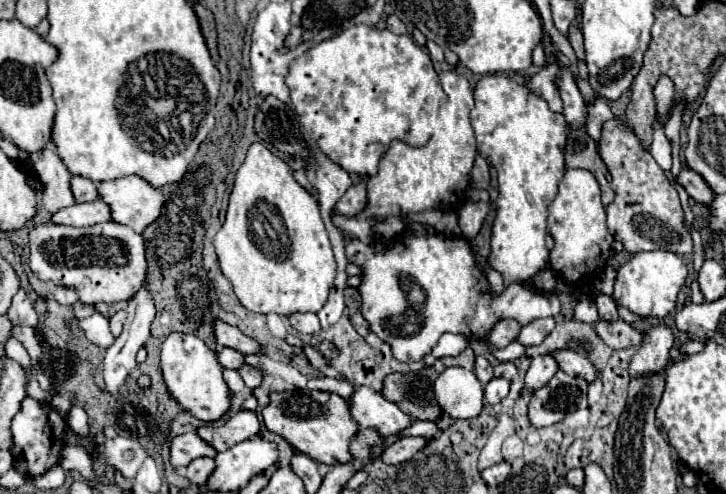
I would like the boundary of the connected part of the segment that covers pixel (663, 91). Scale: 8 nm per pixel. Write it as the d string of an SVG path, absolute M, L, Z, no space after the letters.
M662 76L654 88L654 94L656 94L656 106L658 106L658 112L660 114L666 114L672 106L672 100L674 100L674 86L672 86L672 80L668 76Z

